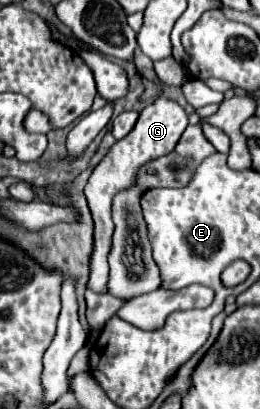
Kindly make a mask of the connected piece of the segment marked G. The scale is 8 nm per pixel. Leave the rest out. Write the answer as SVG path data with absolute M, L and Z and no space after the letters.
M157 98L149 106L145 106L139 114L139 120L135 128L131 130L123 139L115 142L107 156L95 166L87 186L85 186L85 196L89 200L89 208L93 212L95 220L95 250L91 256L91 278L89 278L89 290L95 290L97 294L107 292L107 282L109 282L109 266L107 266L107 252L111 246L111 236L113 236L113 222L111 222L111 200L113 194L131 186L135 180L135 172L141 164L154 160L160 156L168 154L177 146L183 130L187 128L187 114L185 110L167 98Z

